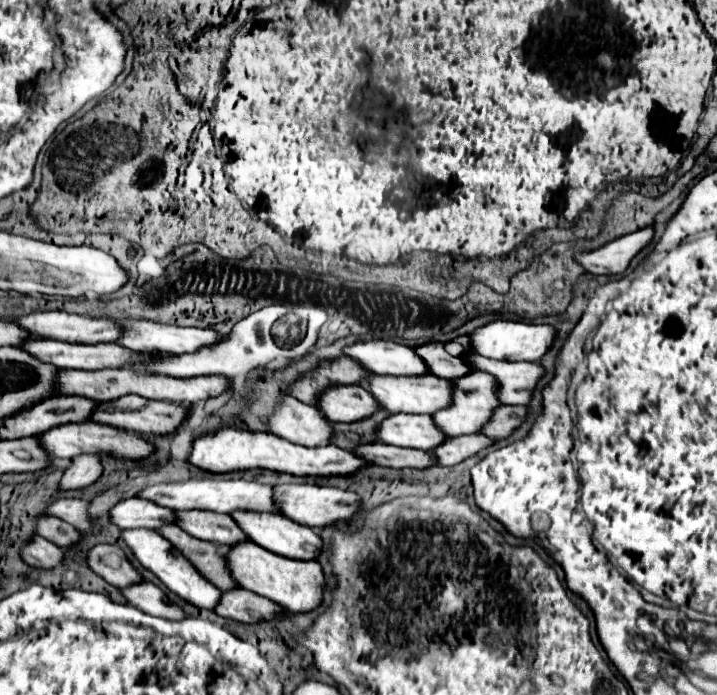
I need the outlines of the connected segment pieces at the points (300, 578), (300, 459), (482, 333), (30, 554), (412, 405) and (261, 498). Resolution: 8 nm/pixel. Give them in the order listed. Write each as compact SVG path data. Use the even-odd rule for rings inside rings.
M244 542L236 544L234 550L226 554L228 568L234 576L234 580L240 584L240 588L246 588L250 592L256 592L260 596L266 596L274 600L276 604L282 604L286 610L294 614L306 614L316 610L322 604L324 598L324 572L318 562L302 562L302 560L290 560L284 556L278 556L274 552L268 552L266 548L254 544L254 542Z
M224 428L216 434L206 434L194 442L194 450L190 454L190 462L202 470L222 474L232 470L252 470L252 468L270 468L276 472L288 472L296 476L350 476L366 466L370 466L360 456L346 452L334 444L320 448L306 448L292 444L274 434L252 434L246 430Z
M494 320L482 328L476 328L470 338L474 344L474 354L494 358L494 360L526 360L540 362L542 356L550 350L556 336L556 328L550 324L526 324L512 320Z
M34 536L34 540L22 548L24 562L28 562L34 568L56 568L64 562L62 554L62 548L58 548L54 542L42 536Z
M434 374L426 376L370 376L364 386L388 412L406 412L406 414L434 414L452 404L454 382L438 378Z
M200 478L200 480L186 480L186 482L168 482L156 484L140 492L140 498L148 498L160 506L174 508L174 510L208 510L220 514L232 514L238 510L246 512L270 512L282 514L278 510L278 502L274 498L274 488L264 486L250 480L222 480L222 478Z

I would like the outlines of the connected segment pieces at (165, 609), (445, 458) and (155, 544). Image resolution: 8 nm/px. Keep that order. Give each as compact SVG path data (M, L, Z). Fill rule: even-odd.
M142 582L138 586L130 586L130 588L122 590L122 594L126 596L126 600L132 606L144 610L146 614L162 616L162 618L168 618L168 620L184 620L184 618L188 618L188 614L180 606L172 604L168 600L168 596L164 594L164 590L160 590L154 584Z
M474 434L474 436L456 436L446 440L446 444L442 444L442 448L432 450L438 458L440 466L454 466L464 462L466 458L478 454L484 448L494 446L496 440L488 438L484 434Z
M138 528L138 530L124 530L122 532L124 540L128 542L128 546L132 548L134 556L138 558L138 562L152 570L166 586L168 590L172 590L174 594L178 594L180 598L184 598L186 602L198 606L198 608L206 608L206 610L214 610L216 604L222 598L222 592L218 588L214 588L214 584L210 584L208 580L204 580L204 576L192 566L190 560L186 560L182 556L182 552L170 544L166 538L162 538L158 532L154 530L146 530L146 528Z

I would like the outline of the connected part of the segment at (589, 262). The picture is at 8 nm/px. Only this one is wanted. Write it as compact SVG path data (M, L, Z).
M646 226L632 234L626 234L594 252L580 252L576 260L590 272L590 274L622 274L632 258L642 252L654 238L654 226Z

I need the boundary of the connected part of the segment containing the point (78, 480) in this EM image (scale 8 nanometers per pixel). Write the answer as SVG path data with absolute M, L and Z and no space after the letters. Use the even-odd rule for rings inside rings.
M92 454L76 456L72 460L72 466L64 472L64 476L62 476L60 484L58 484L58 490L80 490L80 488L86 488L86 486L94 484L100 474L102 474L100 456L92 456Z

